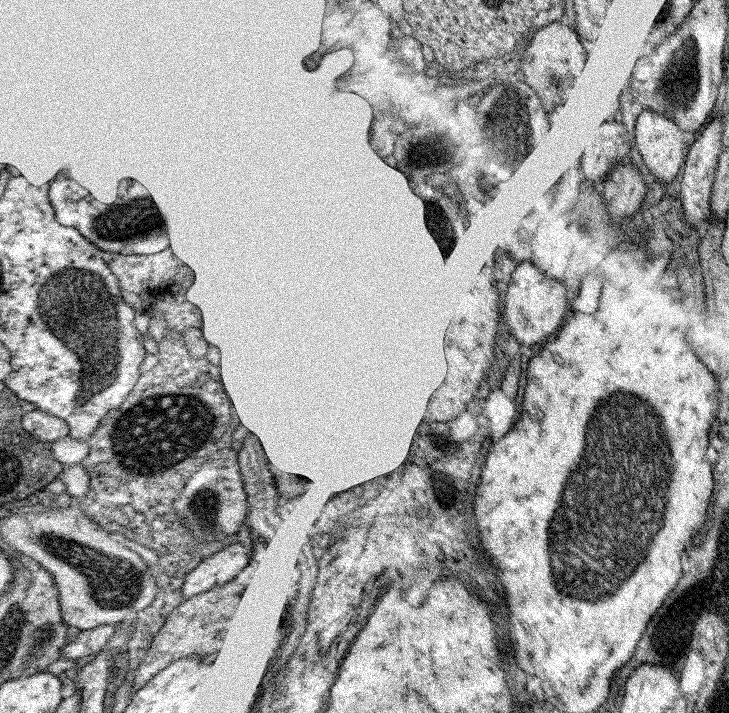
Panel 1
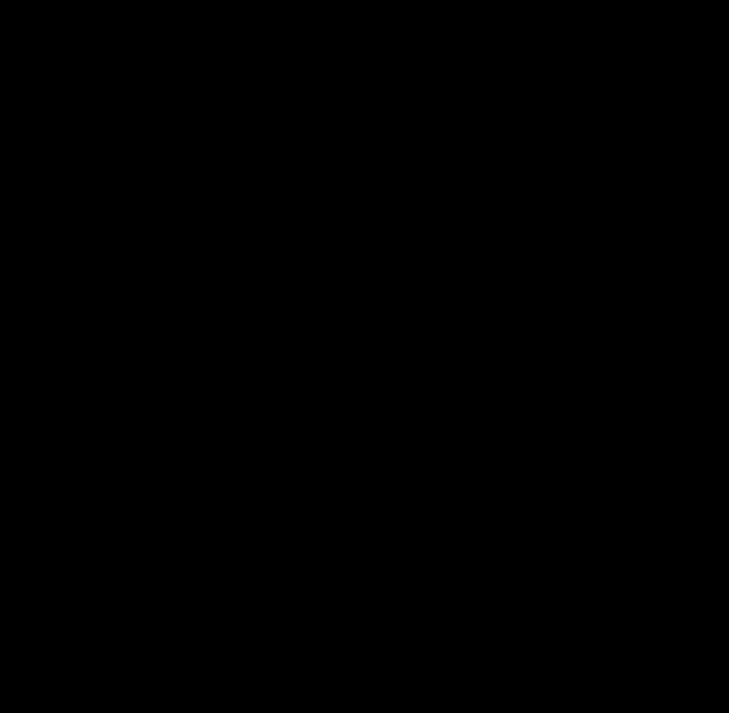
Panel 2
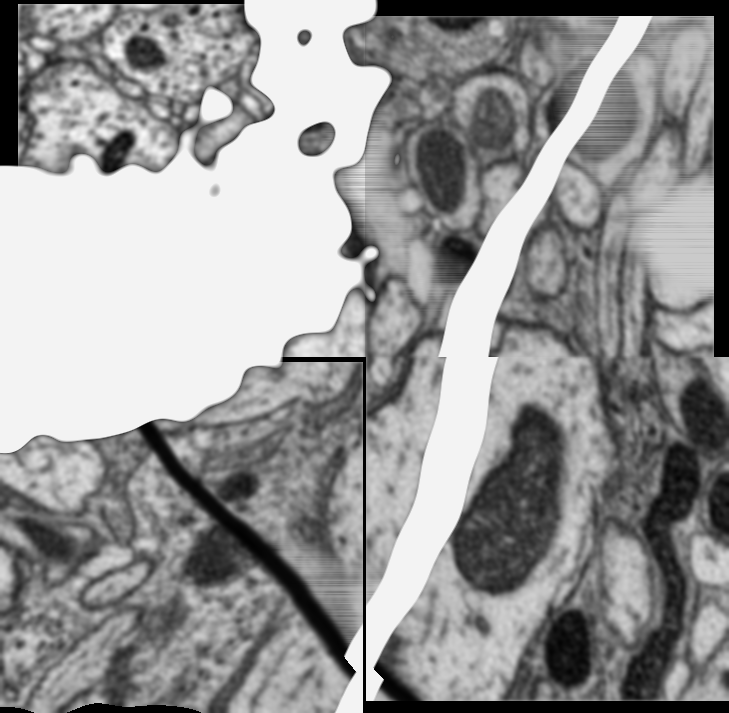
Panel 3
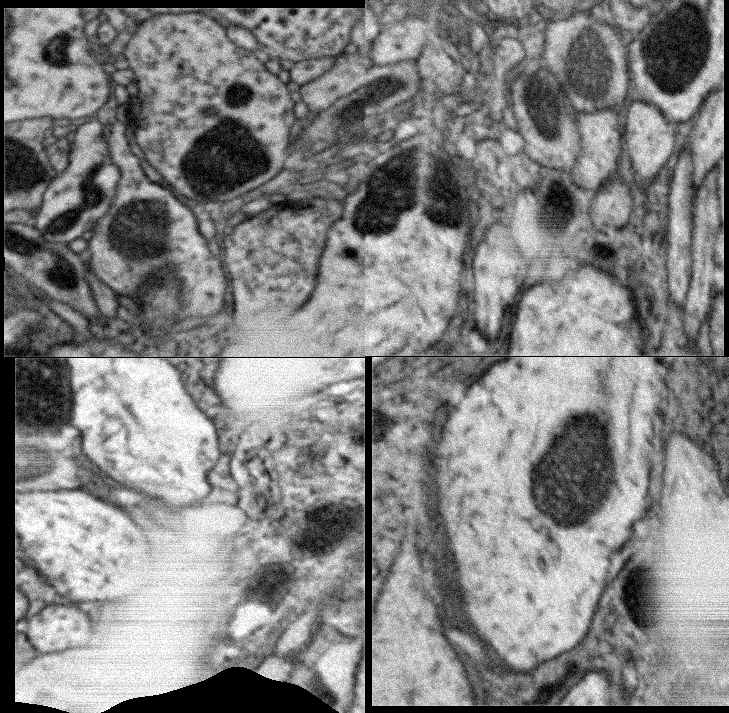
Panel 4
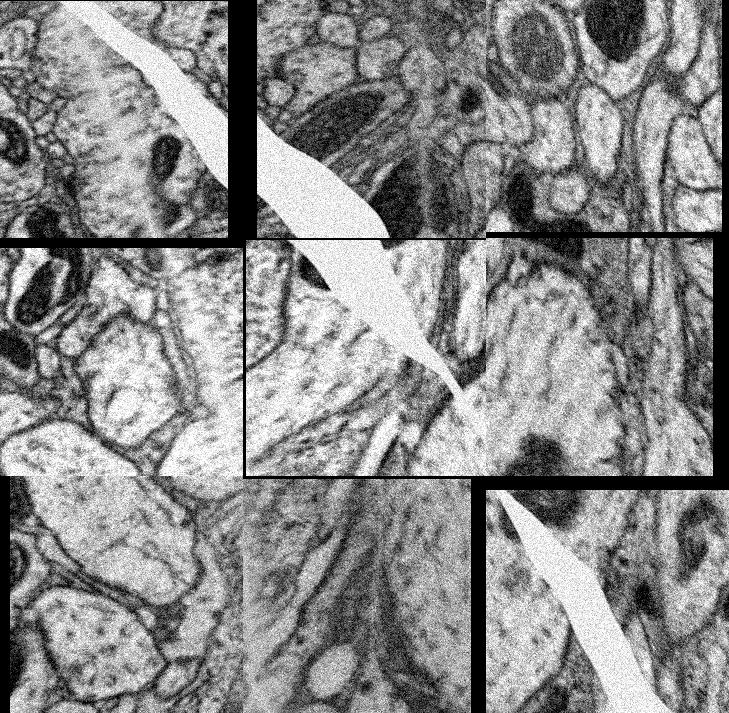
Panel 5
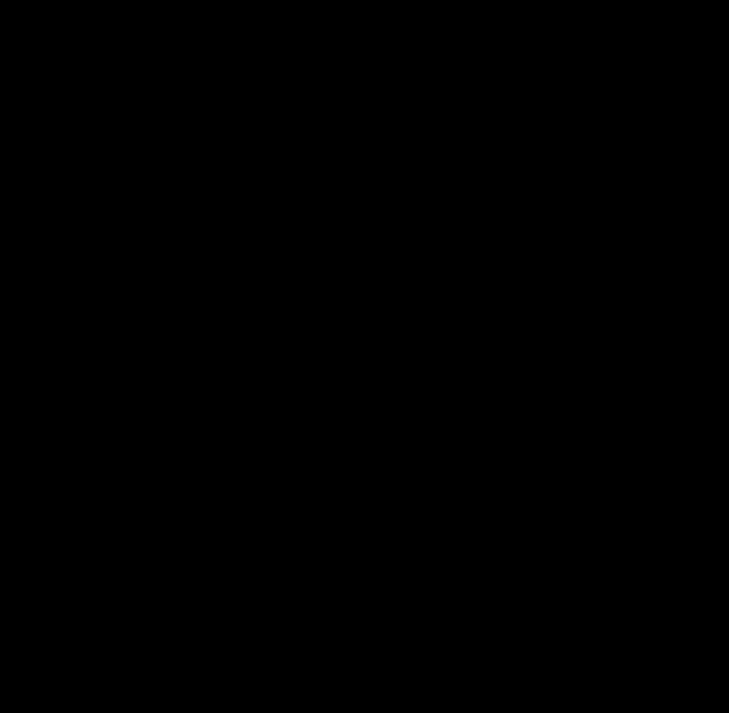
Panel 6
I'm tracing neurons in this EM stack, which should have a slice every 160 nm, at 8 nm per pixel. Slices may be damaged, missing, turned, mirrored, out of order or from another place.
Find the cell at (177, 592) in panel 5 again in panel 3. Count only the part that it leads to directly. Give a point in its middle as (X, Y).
(35, 448)

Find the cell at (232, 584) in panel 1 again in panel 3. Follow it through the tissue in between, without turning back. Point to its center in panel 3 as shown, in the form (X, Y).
(88, 663)

